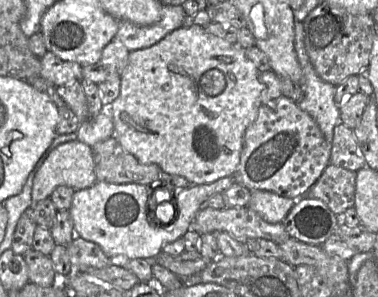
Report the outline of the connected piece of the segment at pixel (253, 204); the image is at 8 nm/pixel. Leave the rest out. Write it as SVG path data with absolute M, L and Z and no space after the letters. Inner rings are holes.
M252 190L248 207L269 223L282 223L296 200L265 190Z

